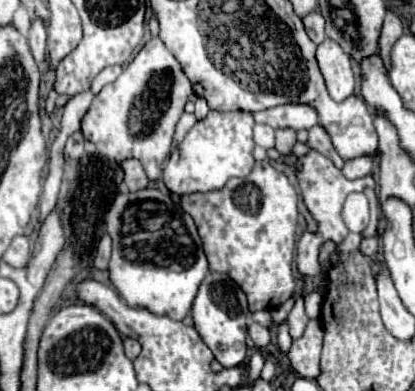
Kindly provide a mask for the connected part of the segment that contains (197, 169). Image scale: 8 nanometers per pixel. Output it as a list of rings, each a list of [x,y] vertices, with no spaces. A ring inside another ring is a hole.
[[[210,111],[208,117],[200,119],[182,139],[182,143],[178,143],[178,159],[168,161],[162,175],[164,185],[174,195],[188,195],[196,191],[222,189],[230,177],[246,177],[254,165],[252,127],[254,119],[250,113]]]

